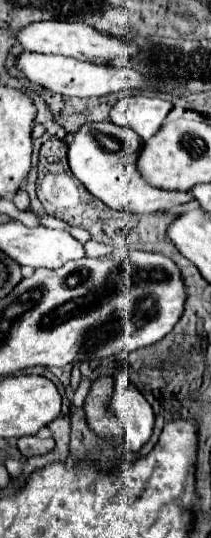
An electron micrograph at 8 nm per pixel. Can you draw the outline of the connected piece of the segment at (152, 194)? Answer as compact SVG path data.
M111 121L107 123L85 123L77 133L75 139L69 143L69 167L73 175L85 185L85 189L101 199L107 207L131 213L155 213L155 211L169 211L173 205L181 205L193 199L191 191L165 191L149 185L137 169L137 157L141 153L143 139L135 135L135 131L127 127L119 127Z

